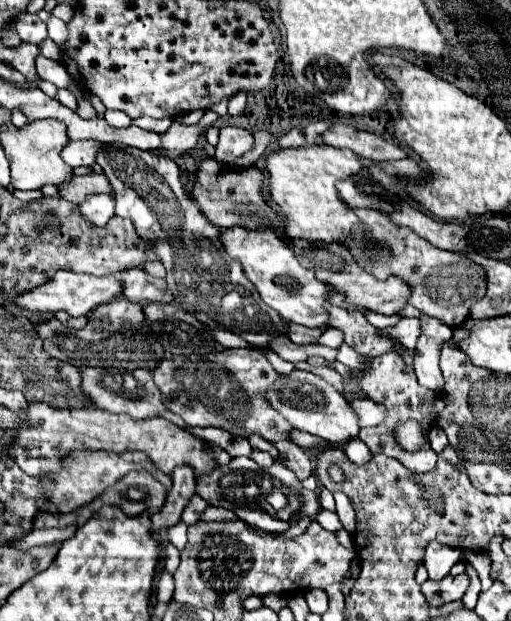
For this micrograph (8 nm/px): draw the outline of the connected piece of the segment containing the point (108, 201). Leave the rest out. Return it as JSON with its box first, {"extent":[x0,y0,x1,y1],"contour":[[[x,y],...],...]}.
{"extent":[80,194,114,224],"contour":[[[92,194],[80,204],[80,212],[94,224],[106,224],[114,216],[114,196]]]}

